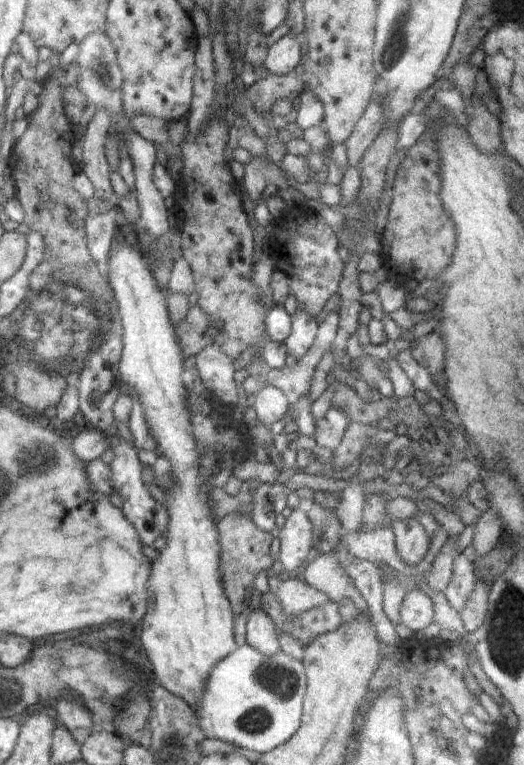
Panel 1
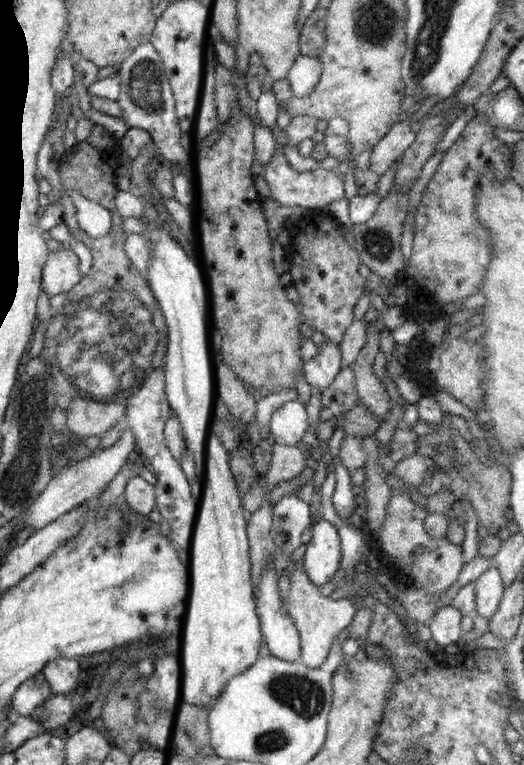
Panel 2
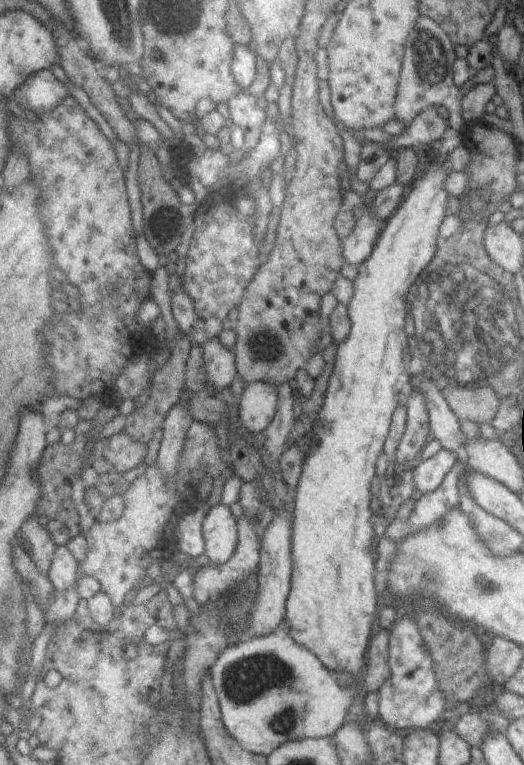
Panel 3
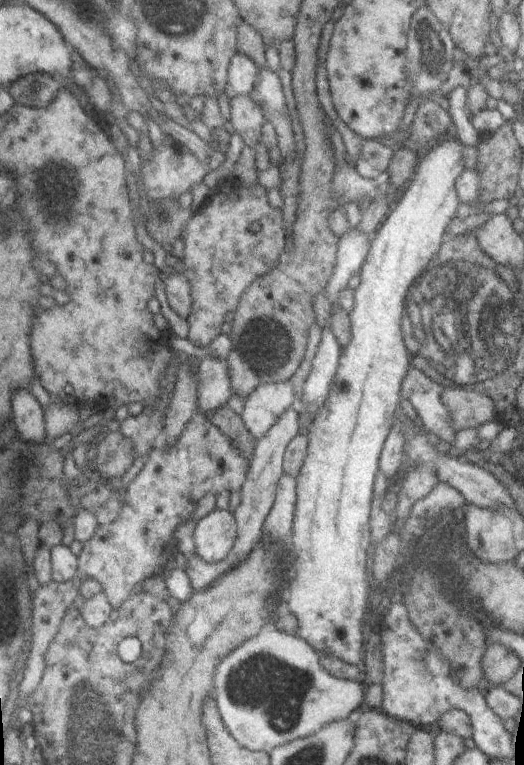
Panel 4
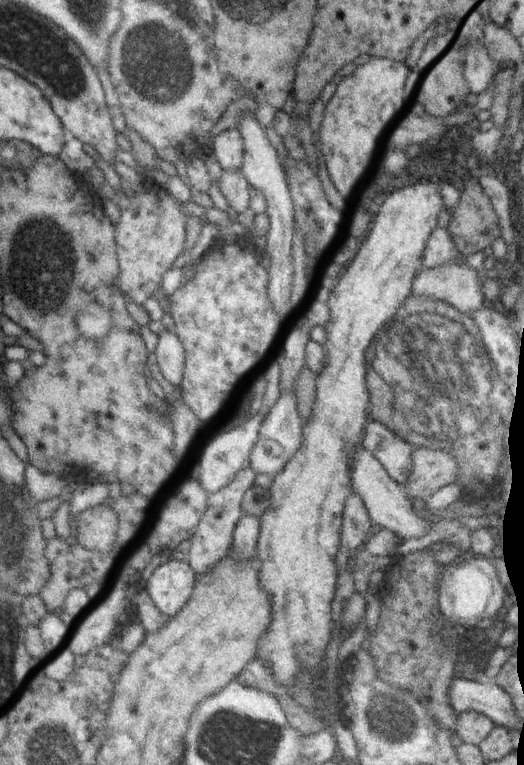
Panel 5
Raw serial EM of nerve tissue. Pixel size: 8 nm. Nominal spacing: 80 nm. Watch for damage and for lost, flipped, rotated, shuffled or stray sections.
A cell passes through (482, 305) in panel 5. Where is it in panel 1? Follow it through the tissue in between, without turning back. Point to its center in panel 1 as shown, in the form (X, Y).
(9, 259)

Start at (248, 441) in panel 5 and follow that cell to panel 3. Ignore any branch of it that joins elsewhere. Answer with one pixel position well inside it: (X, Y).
(258, 401)

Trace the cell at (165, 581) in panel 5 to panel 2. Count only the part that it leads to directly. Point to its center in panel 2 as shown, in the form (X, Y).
(321, 563)

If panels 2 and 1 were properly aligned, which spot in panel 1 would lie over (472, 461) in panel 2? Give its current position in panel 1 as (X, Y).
(443, 443)

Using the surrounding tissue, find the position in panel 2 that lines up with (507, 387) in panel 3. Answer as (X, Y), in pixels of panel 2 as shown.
(63, 407)

